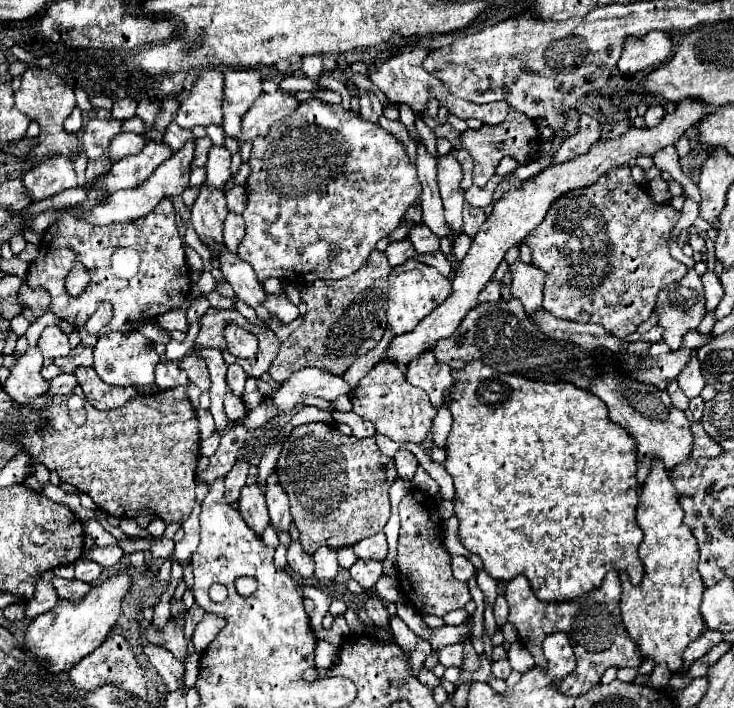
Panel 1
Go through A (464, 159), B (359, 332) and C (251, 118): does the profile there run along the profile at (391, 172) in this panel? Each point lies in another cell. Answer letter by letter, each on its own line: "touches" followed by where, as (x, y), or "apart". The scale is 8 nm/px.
A: apart
B: touches (341, 277)
C: touches (274, 122)

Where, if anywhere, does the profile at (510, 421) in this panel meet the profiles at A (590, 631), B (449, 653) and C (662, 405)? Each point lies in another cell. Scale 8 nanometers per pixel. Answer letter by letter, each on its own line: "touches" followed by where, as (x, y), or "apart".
A: touches (562, 600)
B: apart
C: touches (624, 431)

